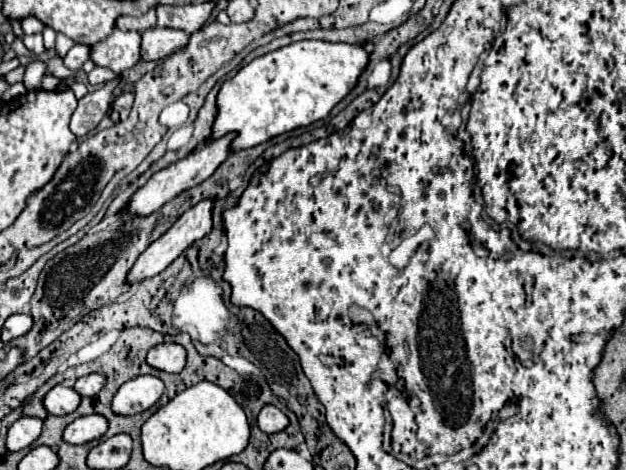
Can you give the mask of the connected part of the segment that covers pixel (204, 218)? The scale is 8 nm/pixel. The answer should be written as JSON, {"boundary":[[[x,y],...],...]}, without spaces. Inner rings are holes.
{"boundary":[[[203,200],[199,204],[195,204],[193,208],[189,208],[161,238],[157,238],[133,264],[133,268],[127,274],[127,284],[135,284],[141,280],[147,280],[159,272],[163,272],[183,250],[187,250],[195,240],[205,238],[211,232],[211,210],[213,210],[213,200]]]}

